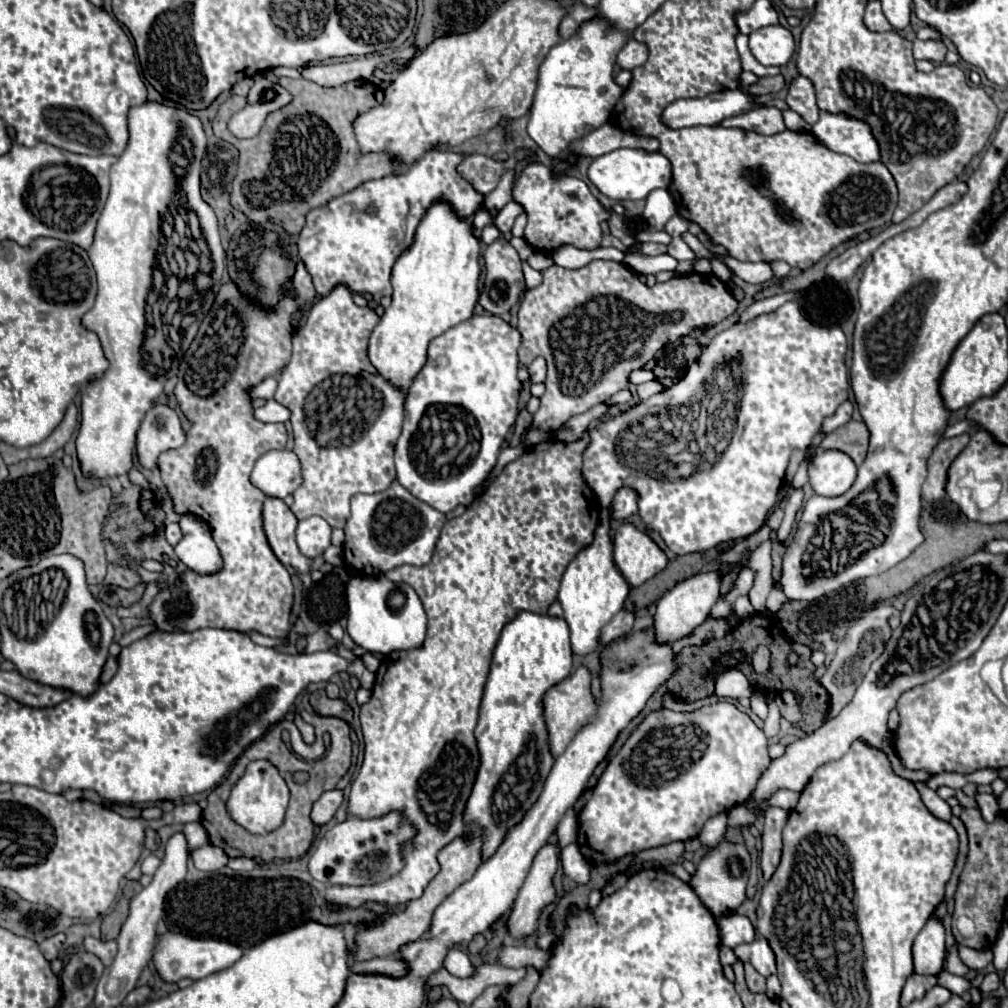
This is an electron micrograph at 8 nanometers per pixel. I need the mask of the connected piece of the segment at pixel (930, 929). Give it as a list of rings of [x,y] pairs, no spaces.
[[[929,918],[913,944],[913,962],[917,974],[937,976],[945,962],[945,930],[943,924]]]

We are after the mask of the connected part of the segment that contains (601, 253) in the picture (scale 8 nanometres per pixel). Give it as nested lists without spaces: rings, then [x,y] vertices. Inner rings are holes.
[[[563,244],[557,250],[553,250],[553,260],[557,266],[563,268],[571,268],[571,266],[587,266],[593,260],[615,260],[615,262],[623,262],[625,254],[617,248],[593,248],[593,250],[585,250],[585,248],[575,248],[571,244]]]

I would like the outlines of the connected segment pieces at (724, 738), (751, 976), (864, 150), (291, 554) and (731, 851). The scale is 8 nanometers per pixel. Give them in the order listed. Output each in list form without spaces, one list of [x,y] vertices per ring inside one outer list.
[[[717,702],[689,714],[673,710],[651,712],[631,732],[619,752],[611,756],[603,776],[579,812],[579,850],[591,864],[611,864],[627,854],[695,838],[711,816],[729,812],[753,792],[759,774],[769,762],[767,736],[735,704]]]
[[[745,962],[745,980],[747,980],[747,986],[751,992],[765,992],[765,976],[761,976],[753,966],[751,962]]]
[[[821,112],[819,122],[813,126],[813,134],[833,152],[847,154],[857,162],[879,160],[877,142],[873,142],[869,126],[865,126],[865,122],[857,122],[855,118],[845,118],[845,114]]]
[[[265,498],[263,502],[263,530],[267,542],[283,566],[291,566],[299,574],[311,570],[313,559],[301,554],[295,542],[297,518],[279,498]]]
[[[721,842],[713,852],[707,854],[707,858],[701,860],[695,876],[691,878],[691,886],[701,898],[701,902],[711,910],[711,914],[723,916],[735,912],[737,906],[745,900],[749,872],[751,872],[751,854],[747,852],[747,848],[743,844]]]

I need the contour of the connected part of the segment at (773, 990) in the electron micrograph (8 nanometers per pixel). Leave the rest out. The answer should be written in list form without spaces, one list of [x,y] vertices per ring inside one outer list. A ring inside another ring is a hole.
[[[769,976],[767,978],[767,996],[775,1002],[781,1000],[781,984],[779,984],[779,978],[777,976]]]

